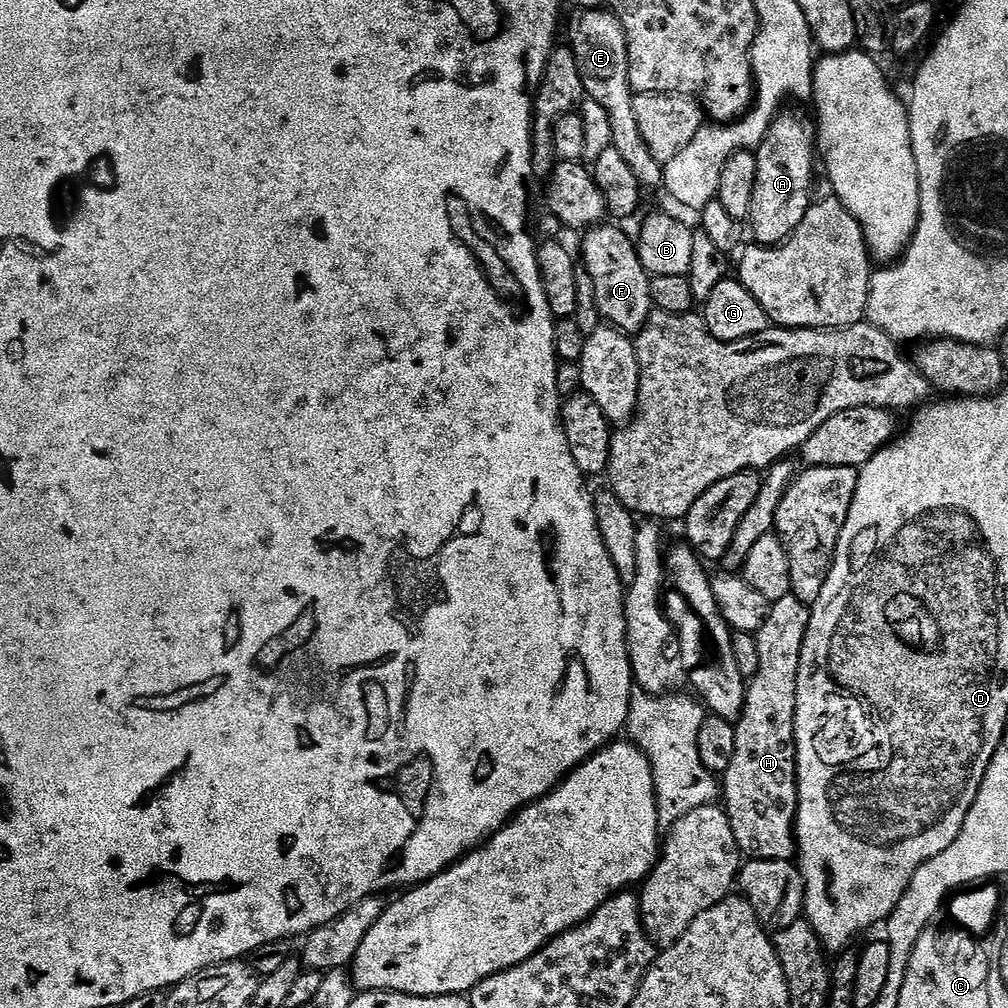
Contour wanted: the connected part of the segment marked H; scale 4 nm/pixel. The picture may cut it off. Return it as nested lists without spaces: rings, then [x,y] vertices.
[[[789,594],[781,600],[771,601],[768,614],[754,636],[756,673],[747,681],[744,708],[740,719],[735,721],[734,758],[722,774],[722,807],[730,818],[737,849],[748,860],[791,861],[796,849],[796,691],[802,642],[806,638],[809,622],[809,605]]]

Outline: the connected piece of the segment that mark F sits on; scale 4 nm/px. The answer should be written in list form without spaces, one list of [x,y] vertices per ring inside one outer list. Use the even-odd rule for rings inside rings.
[[[596,226],[585,231],[582,236],[584,237],[584,264],[582,260],[582,268],[583,271],[584,268],[588,271],[589,277],[587,276],[587,279],[596,295],[596,310],[611,327],[617,328],[625,334],[639,334],[647,324],[648,317],[654,311],[649,274],[642,266],[640,253],[633,237],[631,240],[620,228],[600,227]]]

